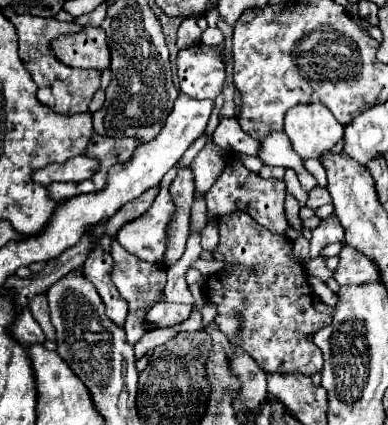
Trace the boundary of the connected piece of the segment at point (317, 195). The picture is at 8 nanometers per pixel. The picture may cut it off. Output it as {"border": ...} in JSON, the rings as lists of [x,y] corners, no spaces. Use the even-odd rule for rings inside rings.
{"border":[[[317,186],[317,188],[313,188],[313,190],[309,192],[307,206],[315,210],[315,208],[319,208],[319,206],[323,206],[323,204],[331,204],[331,194],[329,194],[325,188]]]}

